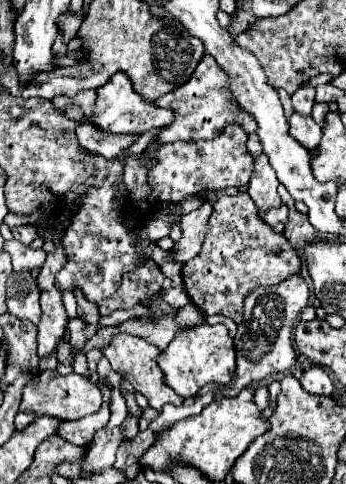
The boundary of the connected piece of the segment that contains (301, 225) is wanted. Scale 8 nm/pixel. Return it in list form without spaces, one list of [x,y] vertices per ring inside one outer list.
[[[284,185],[278,186],[278,193],[282,199],[282,203],[288,206],[289,209],[289,221],[286,223],[286,229],[284,229],[284,237],[296,245],[296,247],[302,247],[306,245],[308,241],[316,241],[318,239],[318,233],[314,231],[314,227],[310,225],[307,214],[298,213],[292,200],[287,200],[287,196],[290,196]]]

